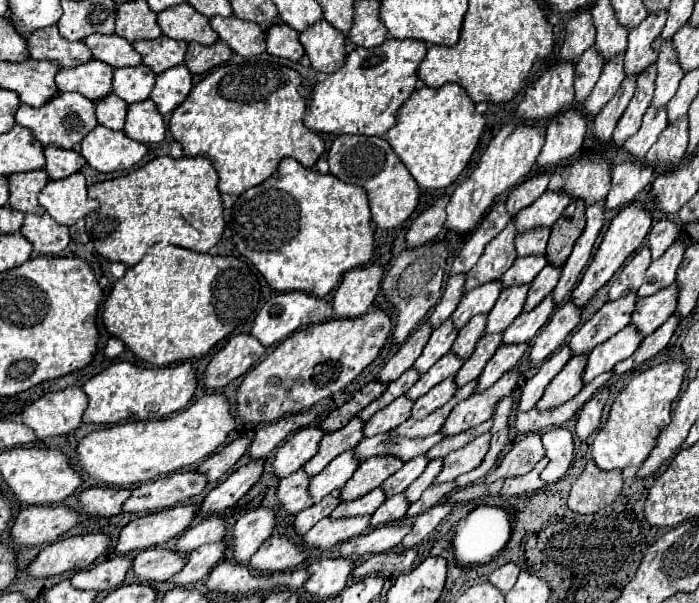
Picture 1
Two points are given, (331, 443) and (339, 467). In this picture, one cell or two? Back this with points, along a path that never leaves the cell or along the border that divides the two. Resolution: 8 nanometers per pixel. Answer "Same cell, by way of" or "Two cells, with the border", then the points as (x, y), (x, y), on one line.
Two cells, with the border (311, 479), (316, 474), (320, 474), (334, 458), (340, 457), (340, 454), (348, 450), (353, 450)

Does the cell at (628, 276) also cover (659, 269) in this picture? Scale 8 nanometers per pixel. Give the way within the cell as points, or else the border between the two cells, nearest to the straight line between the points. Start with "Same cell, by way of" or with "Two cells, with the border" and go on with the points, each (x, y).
Two cells, with the border (637, 294), (637, 291), (640, 289), (640, 286), (642, 286), (642, 284), (644, 283), (645, 273), (648, 269), (648, 266), (651, 264), (651, 261)

